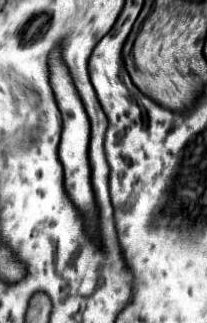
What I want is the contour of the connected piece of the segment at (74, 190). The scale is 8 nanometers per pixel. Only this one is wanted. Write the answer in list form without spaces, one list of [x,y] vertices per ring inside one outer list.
[[[58,53],[50,55],[50,65],[52,65],[52,89],[56,95],[56,101],[60,105],[62,111],[62,119],[64,119],[64,129],[62,129],[62,141],[60,141],[60,161],[64,165],[64,175],[66,175],[66,191],[72,197],[74,205],[84,213],[86,223],[88,223],[88,231],[92,235],[96,235],[96,203],[94,203],[94,193],[92,193],[92,185],[90,185],[90,163],[88,163],[88,137],[90,137],[90,121],[86,117],[86,111],[82,107],[82,101],[72,85],[70,73],[64,67],[62,59]]]

